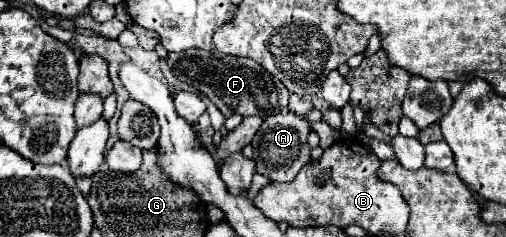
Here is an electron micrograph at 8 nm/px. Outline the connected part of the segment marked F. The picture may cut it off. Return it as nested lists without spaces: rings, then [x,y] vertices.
[[[187,49],[181,53],[169,53],[165,63],[175,73],[177,79],[207,95],[225,117],[231,117],[233,113],[239,113],[243,117],[245,115],[269,117],[273,113],[281,113],[287,109],[289,91],[279,83],[279,79],[269,75],[269,71],[265,71],[253,59],[223,55],[217,51]]]

